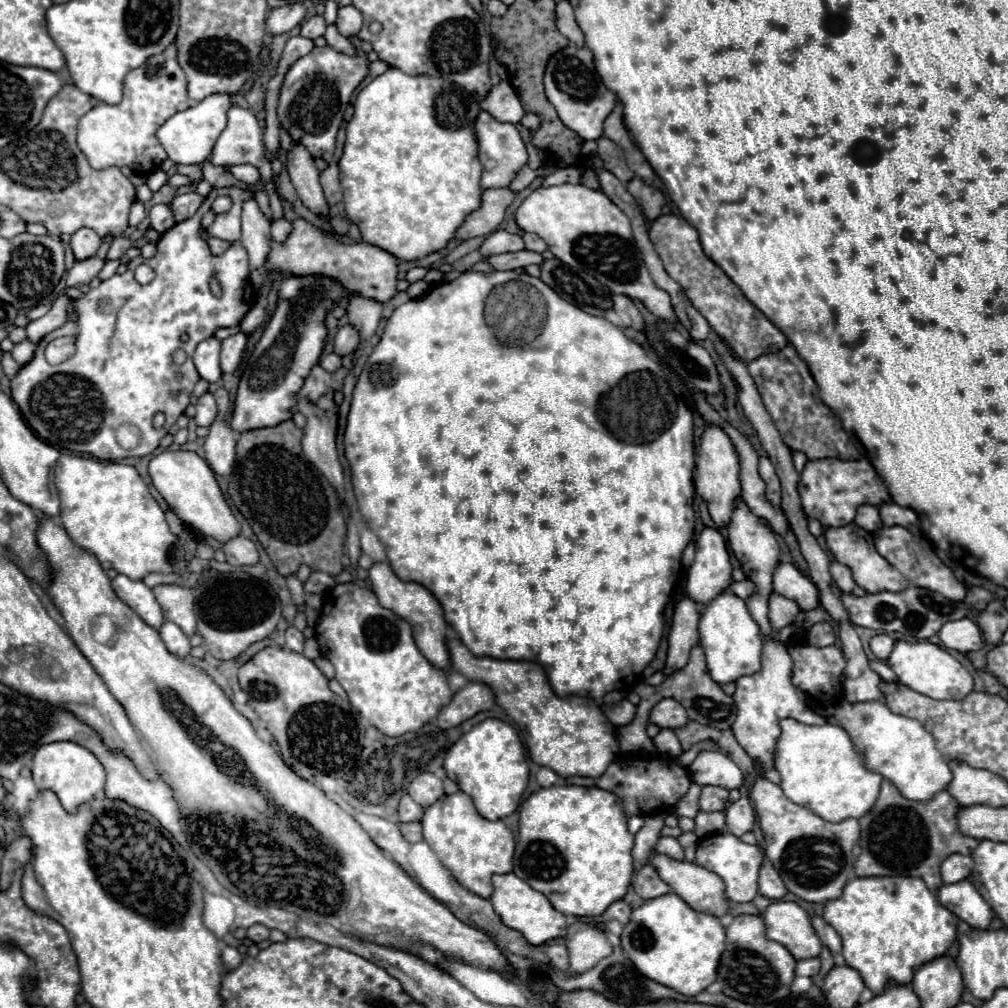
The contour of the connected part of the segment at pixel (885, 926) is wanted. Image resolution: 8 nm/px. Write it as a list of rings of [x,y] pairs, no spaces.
[[[855,876],[845,884],[841,898],[825,902],[823,918],[841,936],[841,954],[847,966],[855,968],[861,974],[865,986],[873,994],[879,994],[887,980],[895,980],[897,984],[909,984],[913,980],[913,972],[919,966],[943,956],[955,940],[957,924],[955,916],[937,902],[937,898],[927,890],[925,882],[913,876]]]

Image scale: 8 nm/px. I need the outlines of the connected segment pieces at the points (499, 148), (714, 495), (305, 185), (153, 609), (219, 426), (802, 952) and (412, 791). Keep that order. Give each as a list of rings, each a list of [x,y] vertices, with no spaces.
[[[481,110],[477,120],[475,120],[475,134],[479,140],[479,160],[485,166],[483,178],[481,178],[481,188],[505,188],[511,184],[511,180],[517,176],[517,172],[527,164],[527,150],[525,144],[513,124],[503,124],[497,122],[489,112]]]
[[[707,426],[701,438],[699,454],[697,454],[697,480],[695,480],[695,490],[697,494],[707,502],[709,514],[713,522],[723,528],[729,524],[735,508],[735,500],[741,494],[739,486],[739,458],[735,454],[735,448],[729,440],[729,436],[717,428],[717,426]]]
[[[295,144],[293,150],[287,154],[287,172],[295,186],[297,196],[301,202],[319,216],[329,214],[329,204],[323,196],[321,184],[319,184],[319,170],[311,158],[311,154],[301,146]]]
[[[123,574],[115,576],[111,580],[113,590],[117,592],[117,596],[129,604],[129,608],[133,608],[137,612],[137,616],[141,616],[141,620],[145,620],[151,628],[161,628],[161,624],[165,622],[161,606],[157,604],[153,590],[149,586],[145,586],[141,580],[131,580]]]
[[[223,386],[215,390],[215,400],[219,406],[219,414],[209,428],[209,436],[205,438],[205,460],[215,474],[229,476],[235,464],[237,432],[233,432],[225,422],[225,412],[229,408],[229,394]]]
[[[773,902],[767,906],[765,914],[767,938],[783,944],[795,960],[819,956],[823,944],[813,932],[809,914],[795,902]]]
[[[421,772],[421,776],[417,776],[417,780],[413,780],[413,784],[409,784],[407,794],[417,804],[427,808],[443,796],[443,782],[437,776],[433,776],[431,772]]]

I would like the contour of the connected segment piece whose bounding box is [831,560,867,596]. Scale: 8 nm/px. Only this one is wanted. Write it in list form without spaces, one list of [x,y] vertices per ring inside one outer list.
[[[837,560],[831,562],[831,576],[835,580],[835,584],[841,588],[841,592],[849,592],[853,596],[865,596],[867,592],[855,584],[853,576],[851,576],[851,570],[845,566],[845,564],[839,564]]]

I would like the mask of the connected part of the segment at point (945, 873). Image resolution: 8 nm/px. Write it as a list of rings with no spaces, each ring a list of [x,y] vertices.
[[[951,854],[941,864],[941,876],[943,876],[945,884],[965,880],[971,870],[973,870],[973,860],[971,860],[971,856],[963,856],[963,854]]]

